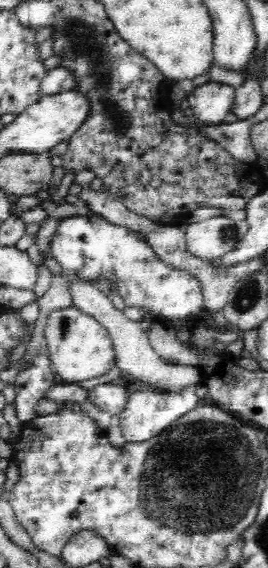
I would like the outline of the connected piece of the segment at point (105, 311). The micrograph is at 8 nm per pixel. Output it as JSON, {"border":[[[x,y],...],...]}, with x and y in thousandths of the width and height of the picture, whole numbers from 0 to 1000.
{"border":[[[269,495],[257,498],[269,511],[276,539],[366,563],[414,590],[418,607],[429,618],[429,644],[451,651],[455,662],[493,660],[504,671],[526,671],[560,681],[601,685],[604,690],[672,690],[694,678],[750,676],[750,655],[731,646],[694,643],[627,643],[593,629],[552,602],[545,585],[515,567],[478,562],[466,548],[422,540],[407,523],[388,521],[362,505],[347,505],[321,495]]]}

